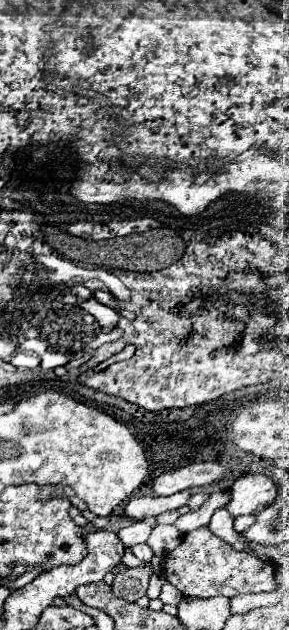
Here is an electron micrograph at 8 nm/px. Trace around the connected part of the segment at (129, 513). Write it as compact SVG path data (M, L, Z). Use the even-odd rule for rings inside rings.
M181 491L175 493L171 497L157 497L157 495L149 495L149 497L135 497L129 499L129 503L125 505L125 517L137 521L137 519L147 519L147 517L157 517L165 511L171 509L179 509L187 503L187 499L191 497L189 491Z

